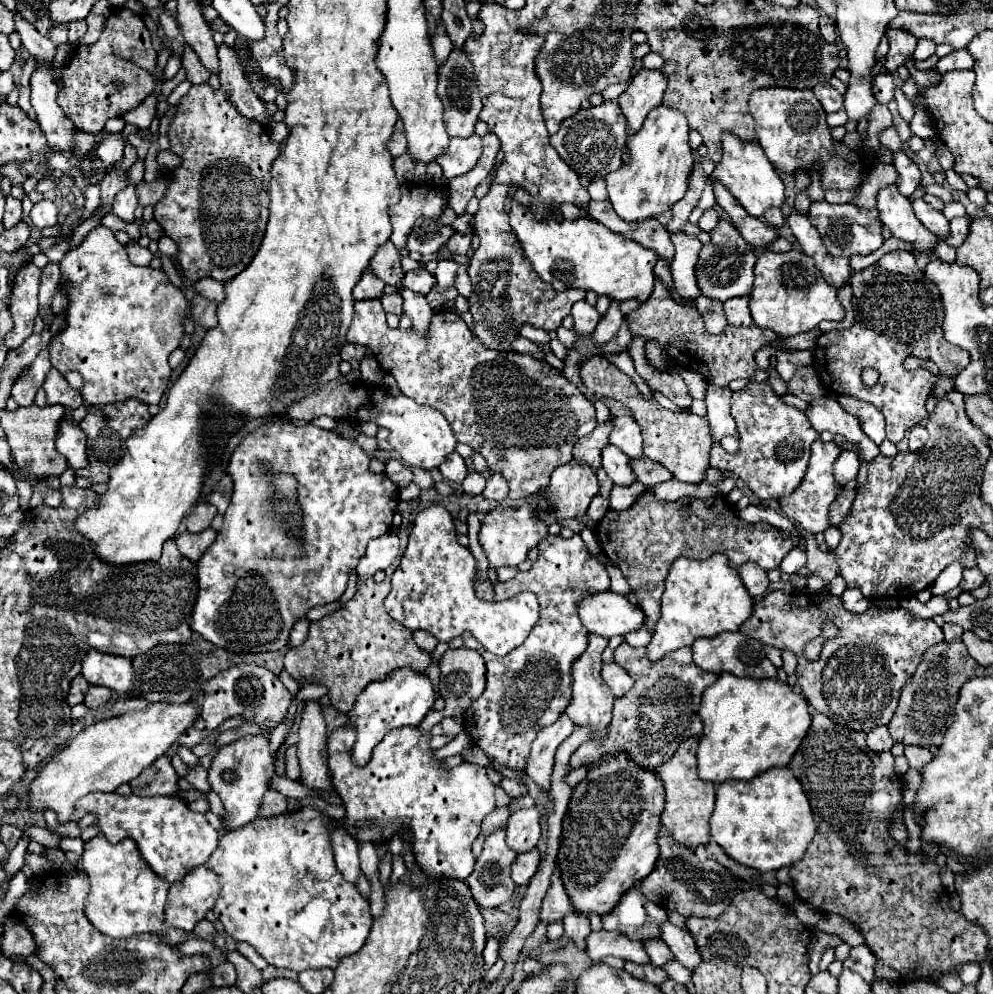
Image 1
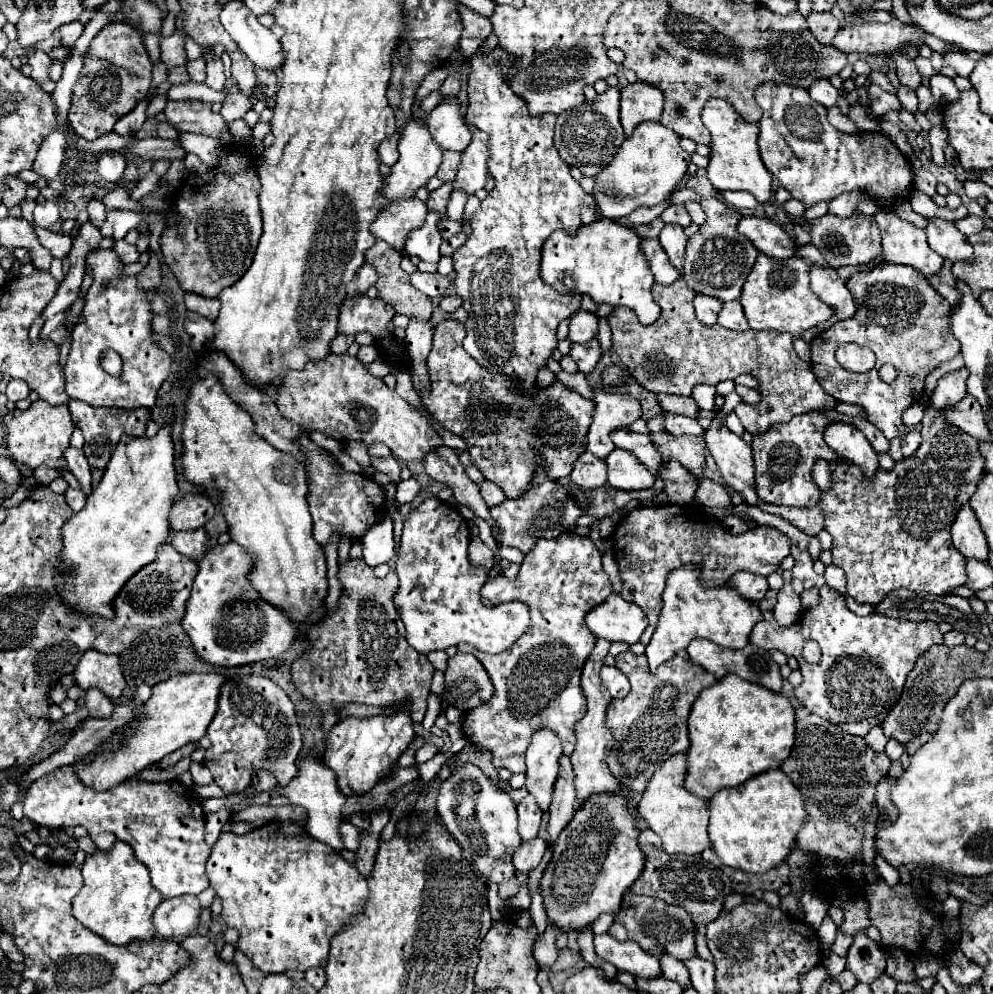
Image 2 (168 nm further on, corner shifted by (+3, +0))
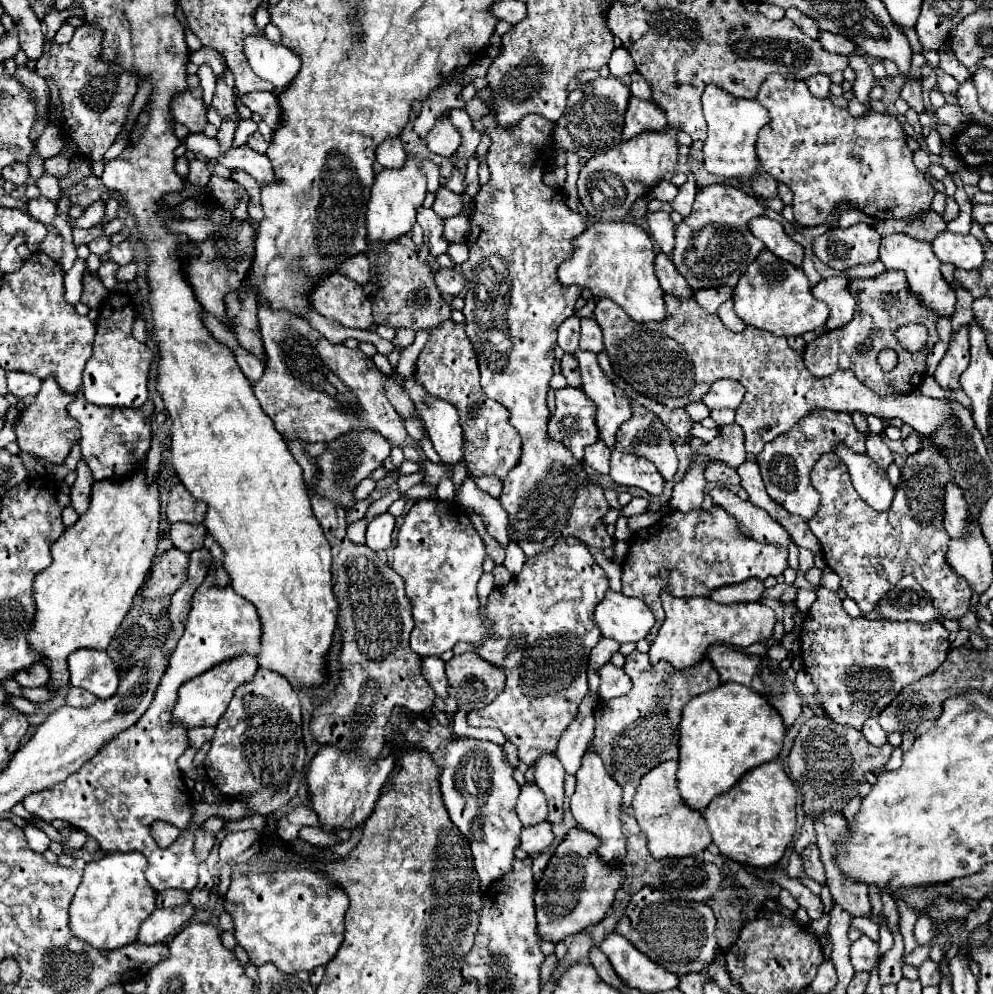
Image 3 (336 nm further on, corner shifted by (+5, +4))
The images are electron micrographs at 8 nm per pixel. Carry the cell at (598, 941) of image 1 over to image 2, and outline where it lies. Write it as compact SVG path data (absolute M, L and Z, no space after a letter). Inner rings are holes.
M609 933L595 935L595 951L601 959L615 965L619 971L631 973L633 977L661 977L661 965L657 957L645 953L637 943L633 941L617 941Z

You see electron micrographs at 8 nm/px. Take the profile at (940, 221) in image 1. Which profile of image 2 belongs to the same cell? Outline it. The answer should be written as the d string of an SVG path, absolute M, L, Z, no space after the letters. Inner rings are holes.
M929 219L927 225L927 241L929 247L949 261L967 261L973 255L973 247L967 237L945 219Z

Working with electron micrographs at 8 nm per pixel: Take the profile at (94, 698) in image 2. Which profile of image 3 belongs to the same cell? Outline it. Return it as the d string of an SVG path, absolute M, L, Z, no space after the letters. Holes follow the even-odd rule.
M71 687L67 693L67 705L71 705L71 707L89 707L95 701L97 701L97 697L93 693L89 693L87 689Z

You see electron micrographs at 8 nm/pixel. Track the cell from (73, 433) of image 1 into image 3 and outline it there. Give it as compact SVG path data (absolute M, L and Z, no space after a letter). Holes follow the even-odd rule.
M81 459L77 463L77 479L71 487L71 503L73 503L77 513L83 513L87 509L89 495L91 495L91 485L93 485L91 471L87 469L87 465L83 465L83 459Z

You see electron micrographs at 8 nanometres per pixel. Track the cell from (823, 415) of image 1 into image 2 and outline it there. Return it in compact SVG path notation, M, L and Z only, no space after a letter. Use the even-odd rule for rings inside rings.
M833 423L825 431L825 443L833 449L839 459L859 467L865 477L873 477L879 471L877 453L873 453L873 447L869 445L869 441L865 441L857 427Z

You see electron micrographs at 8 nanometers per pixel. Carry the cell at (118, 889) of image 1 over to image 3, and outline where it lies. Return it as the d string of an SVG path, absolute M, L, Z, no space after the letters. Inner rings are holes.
M139 851L107 853L85 865L83 881L69 907L71 931L93 947L110 951L137 941L139 925L155 909L155 891L145 879L147 861Z

